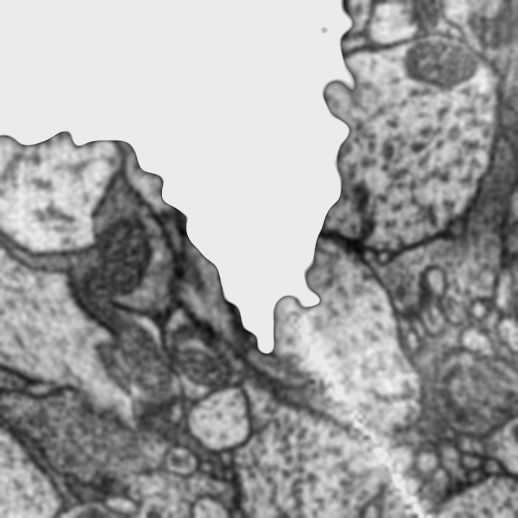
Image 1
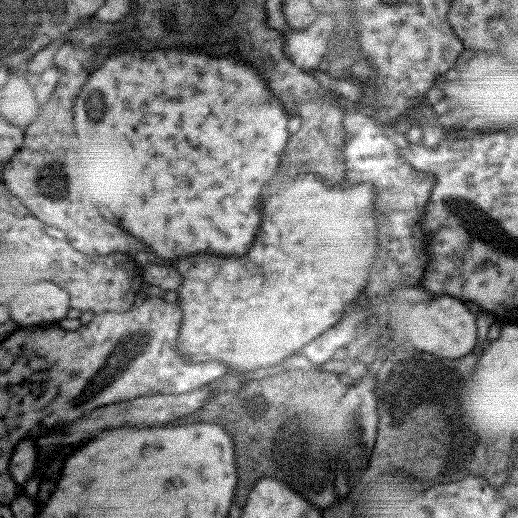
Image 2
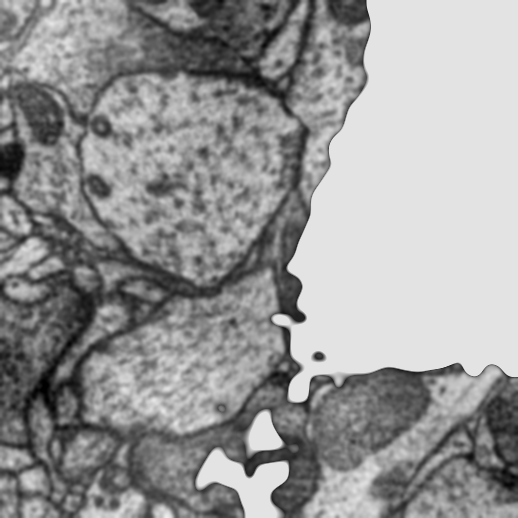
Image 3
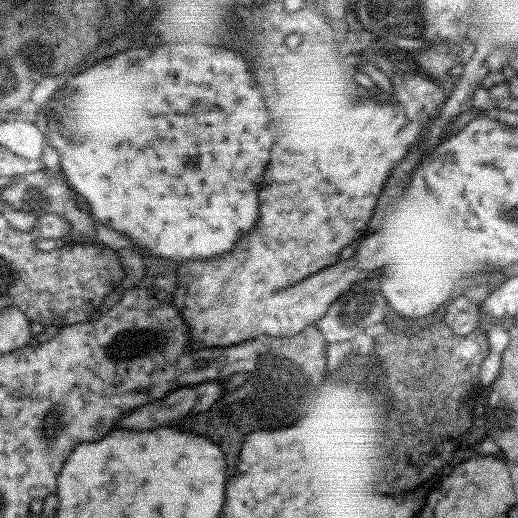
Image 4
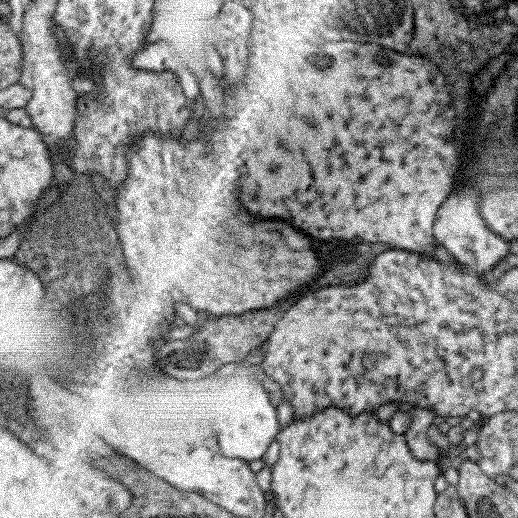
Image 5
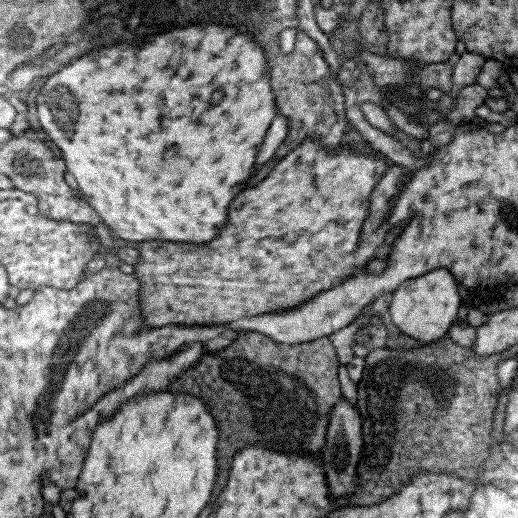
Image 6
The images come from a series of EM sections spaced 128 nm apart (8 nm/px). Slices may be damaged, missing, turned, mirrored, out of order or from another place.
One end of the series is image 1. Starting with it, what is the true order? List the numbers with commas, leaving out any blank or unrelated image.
1, 4, 6, 2, 5, 3

